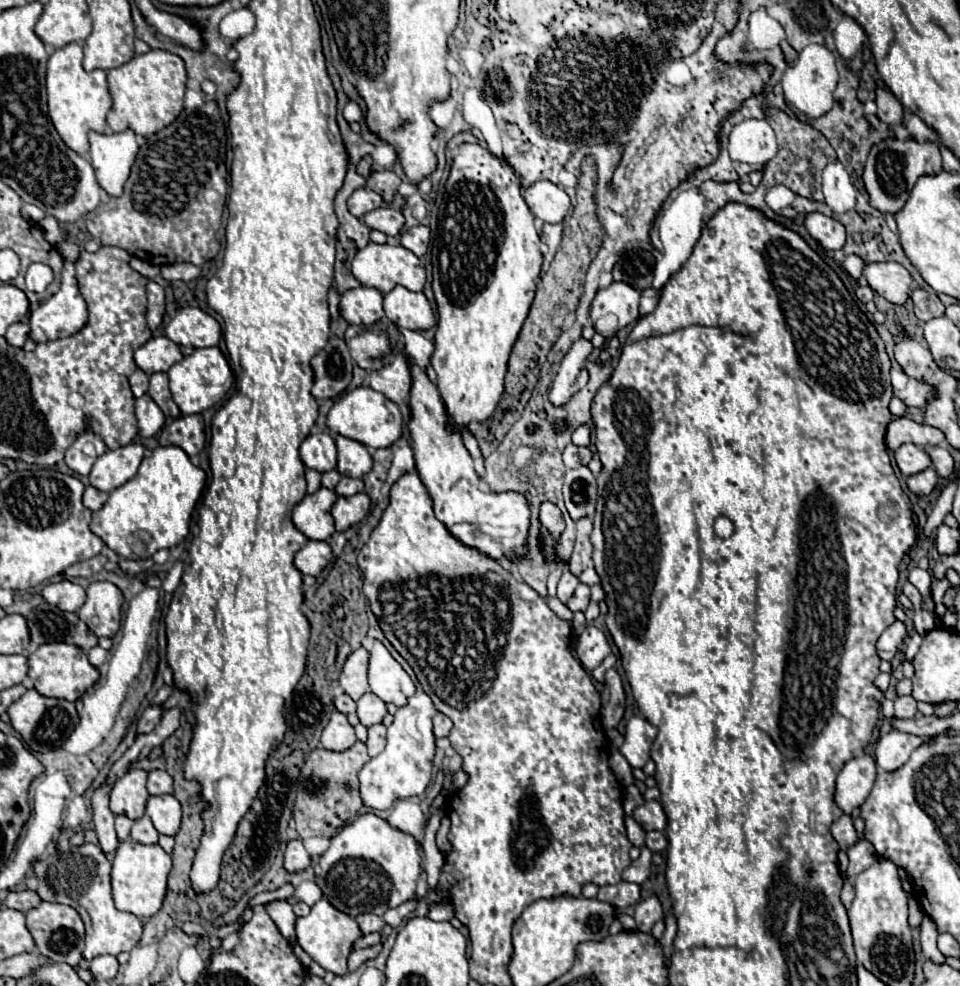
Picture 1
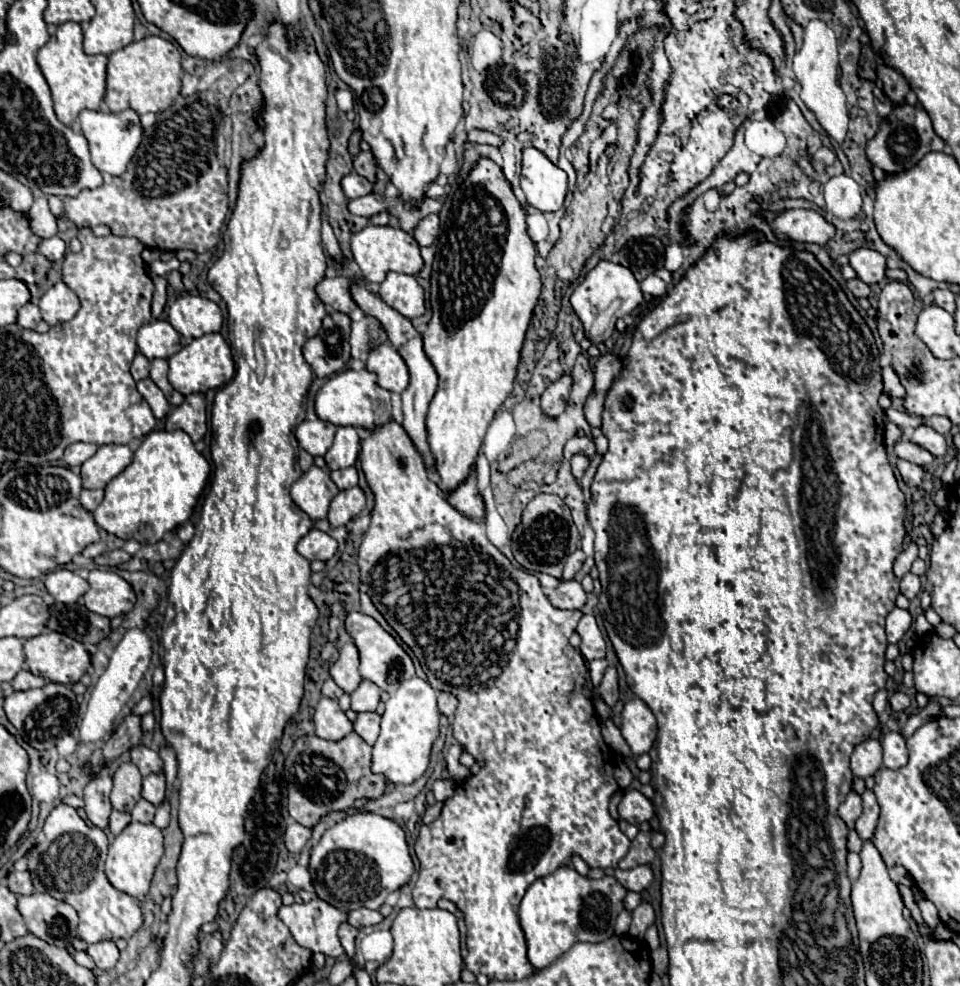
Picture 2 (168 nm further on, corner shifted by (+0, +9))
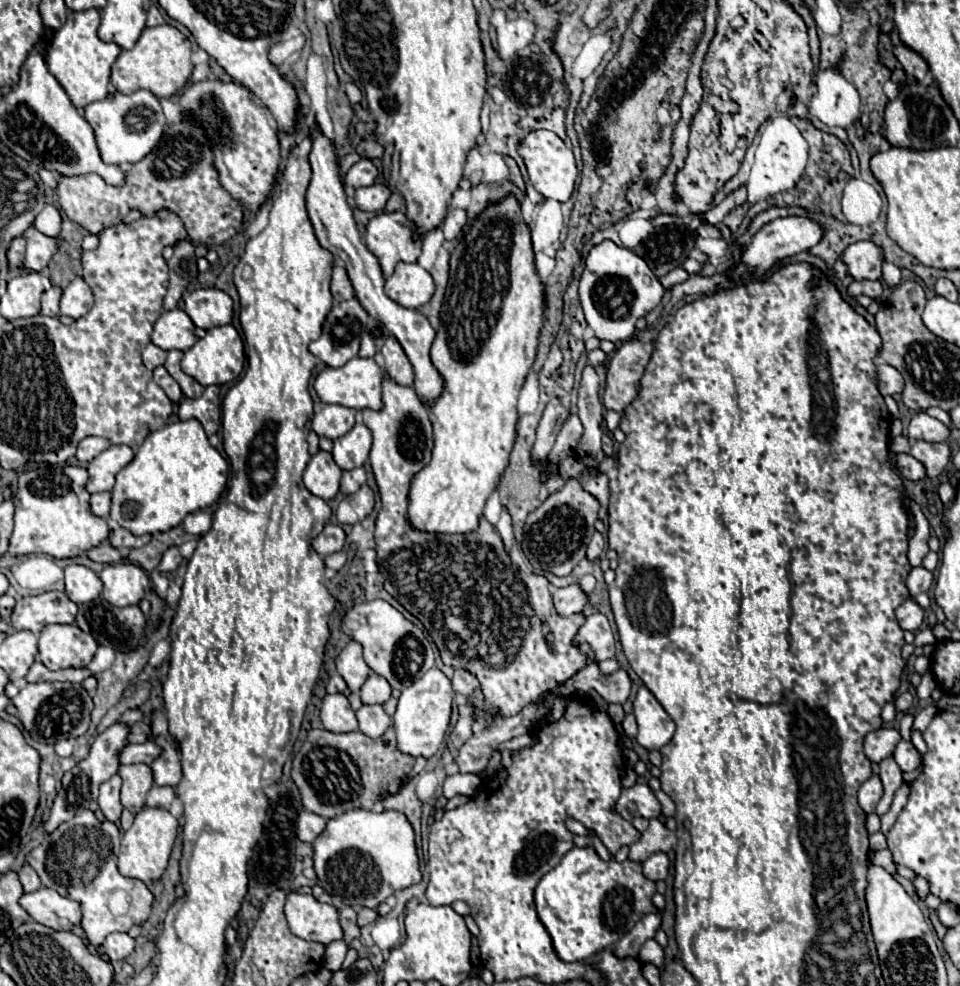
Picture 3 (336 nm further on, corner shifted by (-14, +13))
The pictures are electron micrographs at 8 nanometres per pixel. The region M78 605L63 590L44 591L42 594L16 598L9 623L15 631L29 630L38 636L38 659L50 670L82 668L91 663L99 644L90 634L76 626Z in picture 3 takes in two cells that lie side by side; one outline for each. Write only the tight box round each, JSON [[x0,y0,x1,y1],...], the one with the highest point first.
[[9,590,78,636],[38,624,99,670]]

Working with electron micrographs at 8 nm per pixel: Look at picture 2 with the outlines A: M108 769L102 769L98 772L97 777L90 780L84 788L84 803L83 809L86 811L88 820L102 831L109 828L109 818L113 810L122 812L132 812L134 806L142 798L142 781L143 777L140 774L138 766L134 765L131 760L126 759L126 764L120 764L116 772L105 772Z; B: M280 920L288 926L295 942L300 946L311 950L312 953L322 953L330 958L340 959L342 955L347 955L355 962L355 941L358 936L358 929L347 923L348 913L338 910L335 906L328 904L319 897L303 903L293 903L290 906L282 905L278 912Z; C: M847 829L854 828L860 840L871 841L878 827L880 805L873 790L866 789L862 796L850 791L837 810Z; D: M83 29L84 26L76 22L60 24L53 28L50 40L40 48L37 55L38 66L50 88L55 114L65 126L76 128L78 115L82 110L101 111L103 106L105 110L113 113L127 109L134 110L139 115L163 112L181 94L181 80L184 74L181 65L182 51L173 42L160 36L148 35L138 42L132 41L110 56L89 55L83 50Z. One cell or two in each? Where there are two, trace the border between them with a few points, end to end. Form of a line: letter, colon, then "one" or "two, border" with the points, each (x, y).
A: two, border (112, 772), (109, 802), (113, 809)
B: two, border (346, 922), (337, 929), (337, 936), (345, 954)
C: two, border (861, 796), (862, 811), (855, 820), (855, 828)
D: two, border (107, 57), (105, 94), (102, 100), (104, 105)

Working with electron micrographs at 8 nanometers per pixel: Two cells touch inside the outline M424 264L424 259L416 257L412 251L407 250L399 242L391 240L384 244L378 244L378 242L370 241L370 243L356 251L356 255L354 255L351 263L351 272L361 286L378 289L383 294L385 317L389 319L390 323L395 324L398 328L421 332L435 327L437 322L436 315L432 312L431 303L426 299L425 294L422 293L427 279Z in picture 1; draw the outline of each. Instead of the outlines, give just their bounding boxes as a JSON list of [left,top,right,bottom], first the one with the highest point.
[[351,240,426,294],[383,285,436,332]]

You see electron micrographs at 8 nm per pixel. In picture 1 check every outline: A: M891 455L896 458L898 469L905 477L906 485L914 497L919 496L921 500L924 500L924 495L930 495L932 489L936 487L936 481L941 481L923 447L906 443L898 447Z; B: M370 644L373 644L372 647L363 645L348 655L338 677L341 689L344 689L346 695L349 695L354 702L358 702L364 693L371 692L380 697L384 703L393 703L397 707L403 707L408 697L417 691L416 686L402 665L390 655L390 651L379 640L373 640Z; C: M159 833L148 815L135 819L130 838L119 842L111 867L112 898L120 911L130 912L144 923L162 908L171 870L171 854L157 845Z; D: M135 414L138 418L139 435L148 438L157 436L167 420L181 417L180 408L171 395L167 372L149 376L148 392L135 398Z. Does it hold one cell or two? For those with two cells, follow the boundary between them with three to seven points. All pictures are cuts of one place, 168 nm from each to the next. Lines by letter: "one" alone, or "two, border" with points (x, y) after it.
A: two, border (932, 468), (928, 467), (905, 477)
B: two, border (368, 647), (366, 681), (370, 691)
C: two, border (130, 838), (142, 843), (156, 844)
D: two, border (147, 392), (157, 406), (166, 420)

